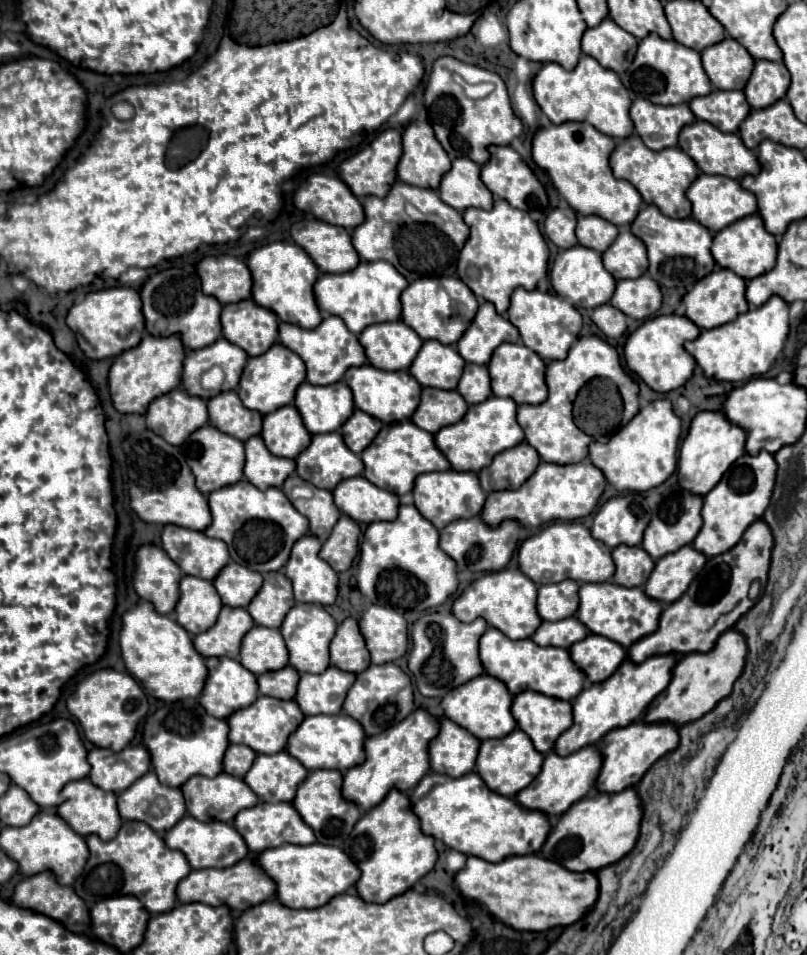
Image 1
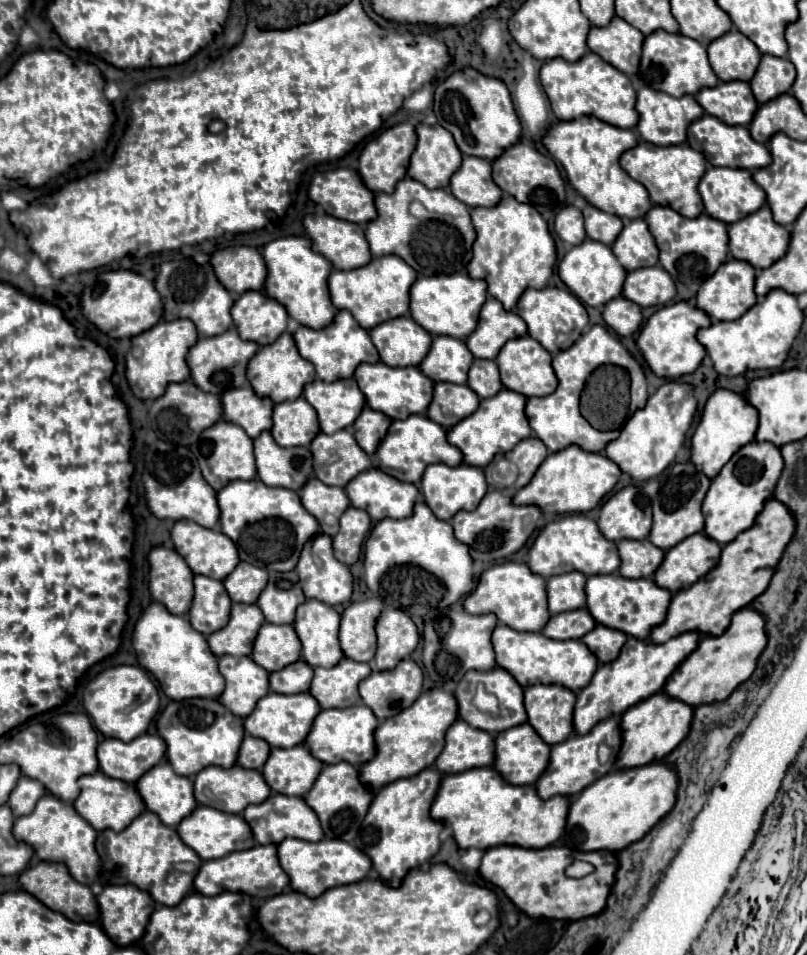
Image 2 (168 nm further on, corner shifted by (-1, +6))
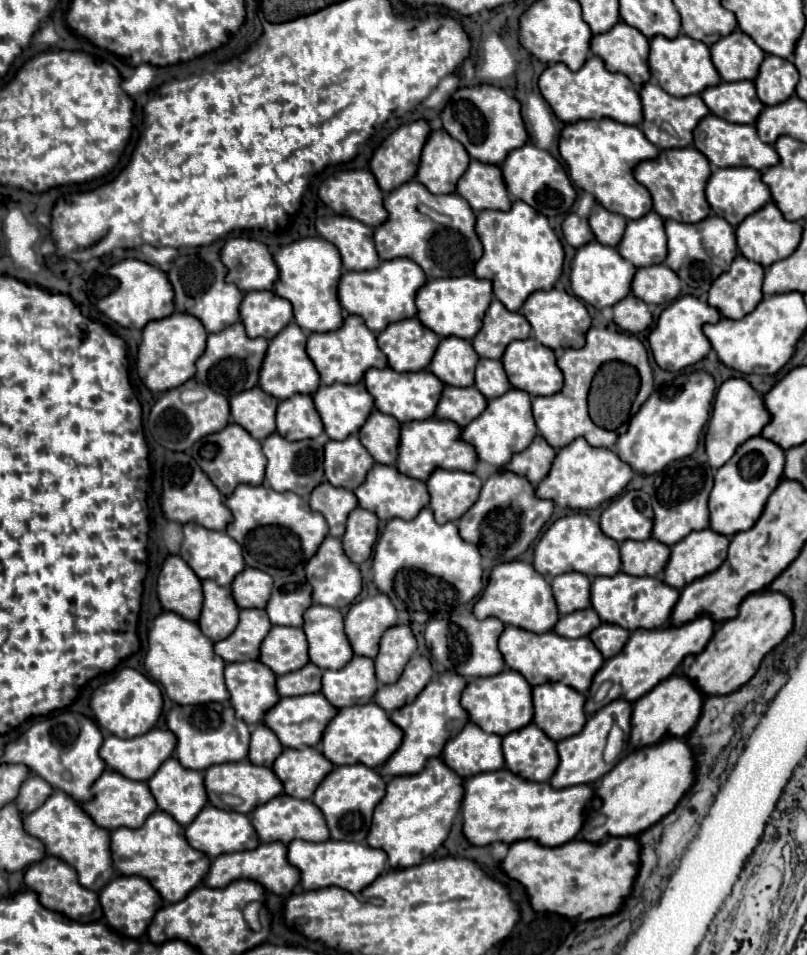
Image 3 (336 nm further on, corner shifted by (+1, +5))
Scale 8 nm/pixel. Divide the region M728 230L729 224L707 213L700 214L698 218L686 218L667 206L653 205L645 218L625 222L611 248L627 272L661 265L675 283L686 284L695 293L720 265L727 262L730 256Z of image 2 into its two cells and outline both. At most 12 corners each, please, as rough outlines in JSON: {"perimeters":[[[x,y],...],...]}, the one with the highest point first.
{"perimeters":[[[646,214],[659,265],[698,291],[729,255],[729,224]],[[645,218],[626,221],[611,248],[627,272],[659,265]]]}

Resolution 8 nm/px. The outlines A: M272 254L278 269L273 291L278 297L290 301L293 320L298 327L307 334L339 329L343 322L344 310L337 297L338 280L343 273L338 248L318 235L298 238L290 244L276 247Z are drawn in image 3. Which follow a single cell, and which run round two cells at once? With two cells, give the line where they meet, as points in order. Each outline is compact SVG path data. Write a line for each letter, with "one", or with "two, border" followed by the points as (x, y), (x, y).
A: one

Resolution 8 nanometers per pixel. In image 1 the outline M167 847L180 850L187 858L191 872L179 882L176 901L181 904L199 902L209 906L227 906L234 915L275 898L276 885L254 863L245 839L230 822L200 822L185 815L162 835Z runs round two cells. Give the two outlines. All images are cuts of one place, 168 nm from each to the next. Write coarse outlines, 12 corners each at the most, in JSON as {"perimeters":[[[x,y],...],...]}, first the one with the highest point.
{"perimeters":[[[185,815],[162,835],[191,869],[229,868],[250,855],[230,822]],[[254,854],[229,868],[191,869],[176,901],[234,915],[275,898]]]}

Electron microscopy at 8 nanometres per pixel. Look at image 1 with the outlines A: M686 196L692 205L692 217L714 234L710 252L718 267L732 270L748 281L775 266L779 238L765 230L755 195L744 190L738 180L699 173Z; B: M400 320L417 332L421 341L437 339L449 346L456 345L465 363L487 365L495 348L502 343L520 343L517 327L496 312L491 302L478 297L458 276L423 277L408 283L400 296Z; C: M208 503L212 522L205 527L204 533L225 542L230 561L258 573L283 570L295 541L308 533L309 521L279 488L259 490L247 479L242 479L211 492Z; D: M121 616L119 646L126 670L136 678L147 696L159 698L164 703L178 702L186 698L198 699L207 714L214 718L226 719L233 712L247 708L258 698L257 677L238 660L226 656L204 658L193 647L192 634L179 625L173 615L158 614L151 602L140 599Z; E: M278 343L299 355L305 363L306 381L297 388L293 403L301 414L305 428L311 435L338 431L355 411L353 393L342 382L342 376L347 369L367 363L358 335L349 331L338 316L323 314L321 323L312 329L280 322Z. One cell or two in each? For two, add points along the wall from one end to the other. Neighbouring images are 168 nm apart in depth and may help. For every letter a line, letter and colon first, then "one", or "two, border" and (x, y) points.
A: two, border (757, 213), (740, 217), (723, 227), (715, 235)
B: two, border (479, 300), (472, 319), (458, 338), (456, 344)
C: one
D: two, border (206, 659), (204, 661), (207, 670), (206, 678), (198, 698)
E: two, border (305, 381), (320, 385), (341, 381)

